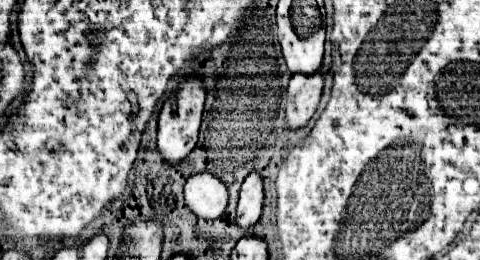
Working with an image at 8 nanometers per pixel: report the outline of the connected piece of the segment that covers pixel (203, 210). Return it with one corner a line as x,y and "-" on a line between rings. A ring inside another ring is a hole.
208,172
194,174
184,186
184,200
198,218
216,220
226,210
228,188
220,182
220,178

